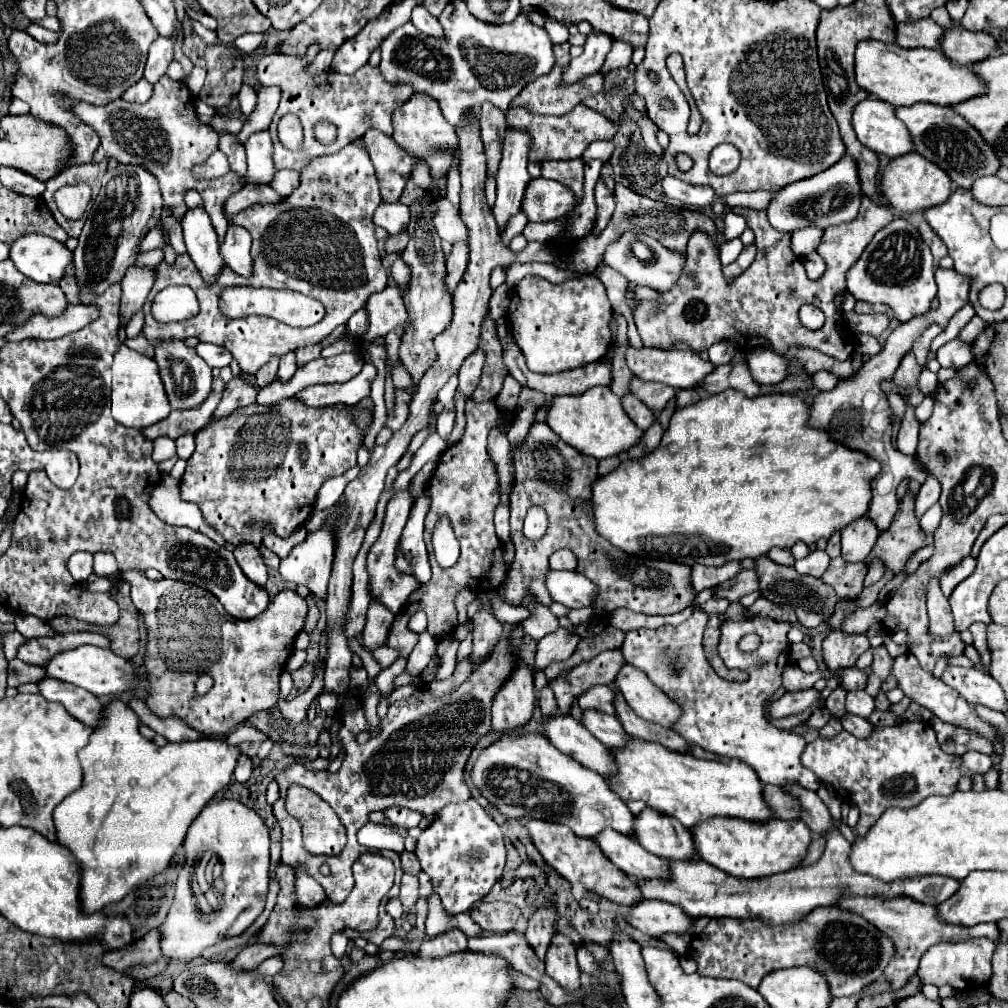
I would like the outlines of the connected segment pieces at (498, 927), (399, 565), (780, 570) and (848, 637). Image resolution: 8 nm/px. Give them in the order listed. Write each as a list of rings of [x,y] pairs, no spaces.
[[[480,902],[470,918],[486,932],[486,934],[506,934],[514,930],[516,920],[520,918],[520,910],[506,902]]]
[[[400,546],[396,548],[396,560],[394,560],[394,566],[396,566],[396,570],[398,570],[400,574],[412,574],[412,566],[410,566],[410,562],[406,560],[406,556],[404,556],[404,552],[400,550]]]
[[[766,556],[756,560],[754,570],[756,570],[756,576],[758,576],[758,584],[760,584],[760,596],[774,602],[774,604],[784,604],[784,606],[794,608],[800,626],[816,628],[834,614],[836,592],[834,592],[832,586],[824,584],[822,580],[816,580],[812,576],[800,576],[800,574],[796,574],[794,568],[774,564]]]
[[[830,632],[822,644],[822,660],[828,670],[838,672],[840,668],[850,668],[856,664],[858,656],[870,648],[866,634],[844,634]]]

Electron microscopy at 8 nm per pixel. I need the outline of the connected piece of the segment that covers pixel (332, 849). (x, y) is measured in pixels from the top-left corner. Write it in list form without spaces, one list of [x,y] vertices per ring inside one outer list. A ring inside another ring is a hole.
[[[292,786],[286,796],[286,809],[301,822],[303,843],[311,854],[338,855],[343,850],[346,830],[334,810],[324,804],[318,794],[302,786]]]

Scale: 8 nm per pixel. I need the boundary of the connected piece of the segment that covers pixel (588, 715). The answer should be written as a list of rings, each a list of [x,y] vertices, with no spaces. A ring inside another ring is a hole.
[[[584,710],[582,726],[590,730],[590,734],[594,734],[610,750],[622,748],[626,744],[626,730],[616,716],[608,716],[596,710]]]

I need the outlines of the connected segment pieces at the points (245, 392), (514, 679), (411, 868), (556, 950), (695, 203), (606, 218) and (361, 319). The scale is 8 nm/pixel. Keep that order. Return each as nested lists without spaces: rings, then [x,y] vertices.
[[[234,378],[226,384],[224,388],[224,394],[222,394],[222,400],[220,404],[216,406],[212,418],[224,418],[228,414],[234,414],[236,410],[244,408],[244,406],[250,406],[256,402],[256,388],[242,382],[240,378]]]
[[[518,662],[512,676],[494,698],[492,728],[506,732],[528,724],[534,712],[534,702],[536,696],[532,686],[532,672],[524,666],[524,662]]]
[[[402,852],[400,854],[400,858],[402,858],[402,870],[406,872],[406,874],[420,874],[420,860],[416,858],[416,854],[414,852]]]
[[[554,934],[548,946],[546,958],[546,974],[554,978],[566,992],[574,992],[580,988],[580,968],[576,964],[576,946],[564,934]]]
[[[666,176],[662,180],[662,186],[664,186],[664,194],[668,194],[670,198],[674,198],[690,208],[706,208],[716,198],[716,194],[710,186],[694,186],[694,184],[682,182],[674,176]]]
[[[600,180],[596,184],[596,206],[598,206],[598,218],[594,226],[594,236],[598,236],[606,228],[614,212],[614,196],[608,196],[608,190],[600,186]]]
[[[361,308],[356,311],[346,324],[347,329],[354,335],[359,336],[363,334],[368,328],[368,315],[366,310]]]

